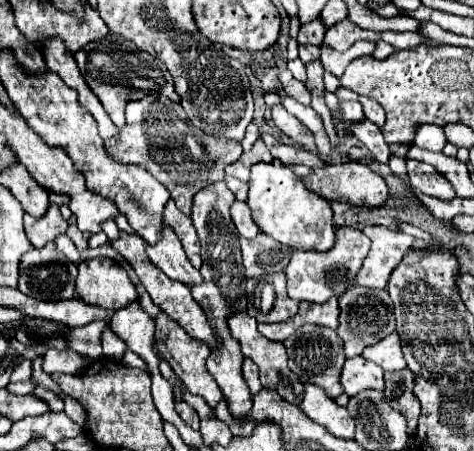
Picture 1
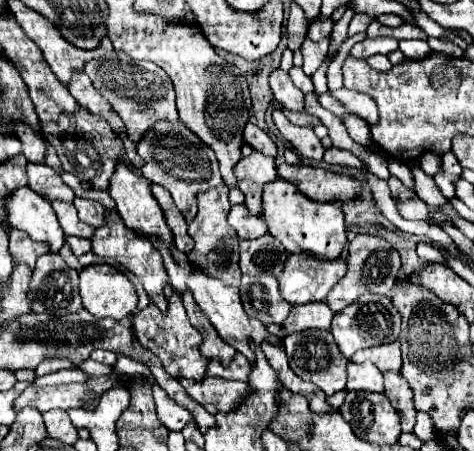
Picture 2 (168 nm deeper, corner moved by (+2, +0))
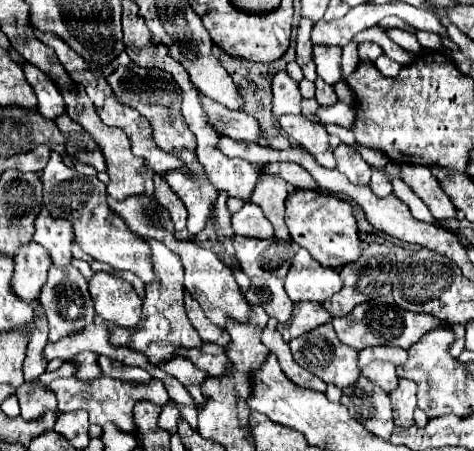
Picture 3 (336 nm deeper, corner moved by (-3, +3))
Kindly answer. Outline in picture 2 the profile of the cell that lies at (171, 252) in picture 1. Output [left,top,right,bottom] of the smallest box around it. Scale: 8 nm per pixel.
[110,163,172,243]

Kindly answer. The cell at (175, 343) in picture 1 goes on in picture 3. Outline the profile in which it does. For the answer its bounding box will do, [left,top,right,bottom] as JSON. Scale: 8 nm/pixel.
[109,238,201,366]

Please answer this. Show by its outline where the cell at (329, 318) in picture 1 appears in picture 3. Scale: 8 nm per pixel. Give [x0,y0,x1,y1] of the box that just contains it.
[279,302,331,342]

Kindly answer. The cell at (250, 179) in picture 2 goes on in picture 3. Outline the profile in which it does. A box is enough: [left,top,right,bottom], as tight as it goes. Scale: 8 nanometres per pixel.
[251,174,289,238]

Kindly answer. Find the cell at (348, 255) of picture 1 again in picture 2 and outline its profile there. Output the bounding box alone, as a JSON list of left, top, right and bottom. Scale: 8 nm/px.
[278,251,346,305]

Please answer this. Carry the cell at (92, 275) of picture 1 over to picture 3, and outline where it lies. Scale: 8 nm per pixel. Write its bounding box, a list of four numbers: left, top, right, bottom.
[89,272,143,328]

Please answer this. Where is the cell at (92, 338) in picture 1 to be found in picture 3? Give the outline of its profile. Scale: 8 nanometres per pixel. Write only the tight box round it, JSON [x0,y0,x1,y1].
[99,356,151,382]

